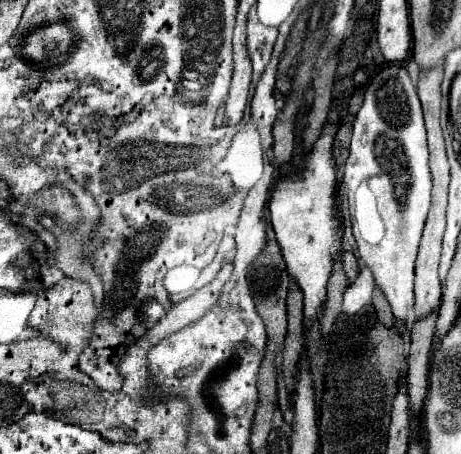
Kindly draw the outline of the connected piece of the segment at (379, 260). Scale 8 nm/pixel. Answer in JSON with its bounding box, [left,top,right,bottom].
[343,64,431,330]

